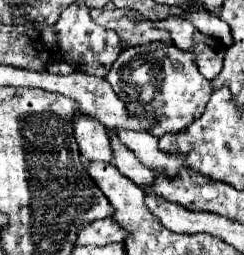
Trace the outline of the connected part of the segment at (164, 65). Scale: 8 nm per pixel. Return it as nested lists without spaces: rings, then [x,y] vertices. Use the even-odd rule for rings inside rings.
[[[151,43],[147,47],[147,55],[151,55],[151,59],[157,61],[159,65],[159,75],[161,75],[161,87],[157,89],[155,97],[151,103],[143,103],[141,99],[135,99],[127,93],[123,93],[121,89],[121,77],[117,77],[117,81],[111,81],[113,83],[113,89],[117,91],[117,95],[121,99],[125,99],[127,103],[127,111],[129,115],[133,117],[151,117],[155,123],[153,127],[149,127],[149,133],[155,135],[155,137],[163,137],[165,133],[179,133],[183,129],[187,129],[197,117],[199,113],[203,113],[211,93],[213,93],[213,87],[211,87],[211,81],[207,81],[199,69],[197,69],[197,55],[193,51],[183,51],[175,45],[161,45],[161,43]]]

